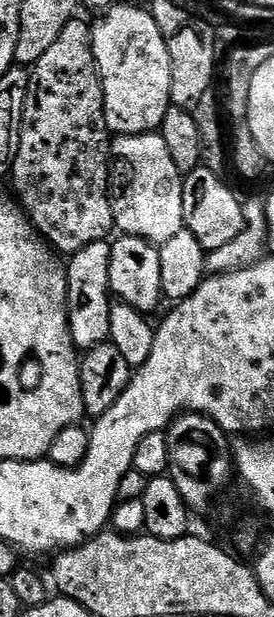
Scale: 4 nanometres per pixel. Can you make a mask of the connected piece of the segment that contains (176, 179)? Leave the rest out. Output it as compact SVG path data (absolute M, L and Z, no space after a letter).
M161 131L115 135L112 140L112 152L130 167L130 185L126 188L126 197L114 204L114 227L127 236L139 236L149 244L161 246L184 230L184 173L176 170L172 162L172 153L164 143Z

